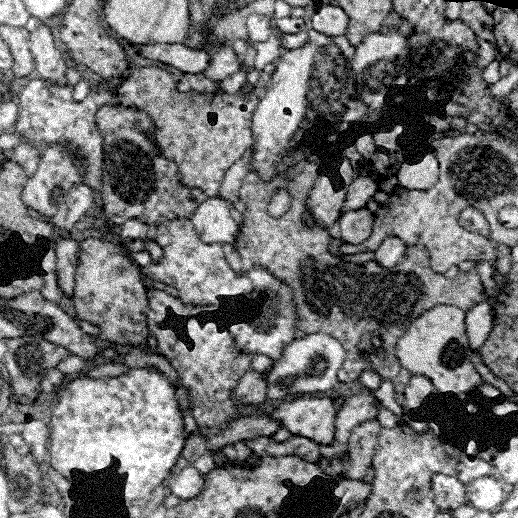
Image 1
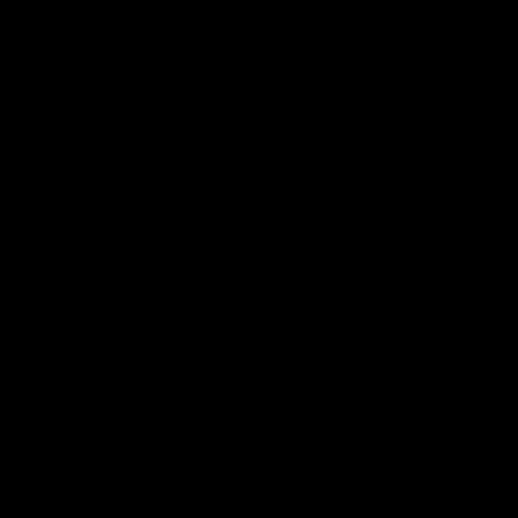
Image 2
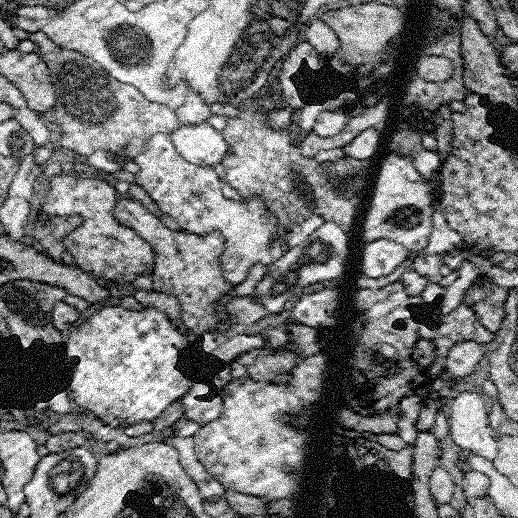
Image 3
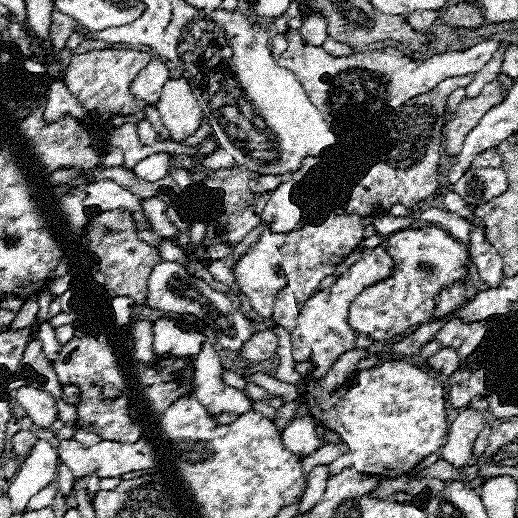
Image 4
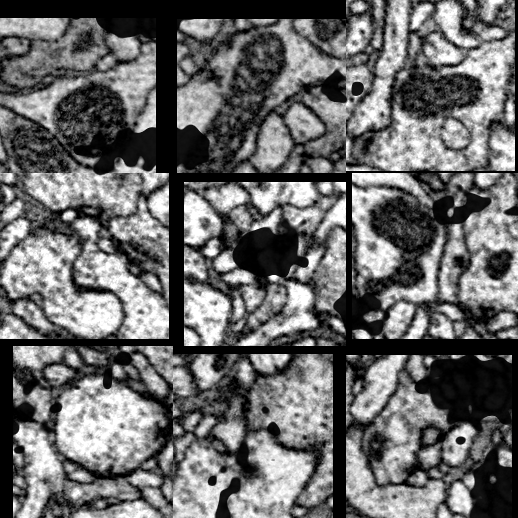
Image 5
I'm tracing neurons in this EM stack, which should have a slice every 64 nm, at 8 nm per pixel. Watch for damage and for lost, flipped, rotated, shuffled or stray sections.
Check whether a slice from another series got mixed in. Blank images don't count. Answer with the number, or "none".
none

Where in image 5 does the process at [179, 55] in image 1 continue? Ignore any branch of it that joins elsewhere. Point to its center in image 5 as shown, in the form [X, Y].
[15, 46]

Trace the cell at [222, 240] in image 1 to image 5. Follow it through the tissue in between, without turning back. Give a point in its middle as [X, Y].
[193, 222]

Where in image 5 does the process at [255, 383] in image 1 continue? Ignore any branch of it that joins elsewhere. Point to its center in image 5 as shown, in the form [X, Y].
[178, 380]

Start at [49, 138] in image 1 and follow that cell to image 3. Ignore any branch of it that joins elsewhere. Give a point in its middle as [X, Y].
[28, 71]

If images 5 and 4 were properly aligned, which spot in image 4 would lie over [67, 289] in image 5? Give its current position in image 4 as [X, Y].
[408, 287]

